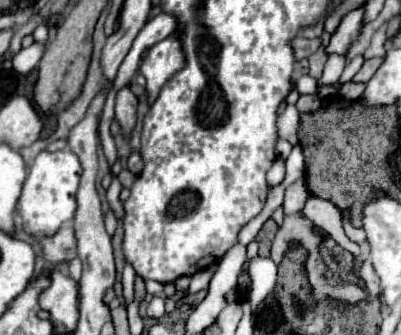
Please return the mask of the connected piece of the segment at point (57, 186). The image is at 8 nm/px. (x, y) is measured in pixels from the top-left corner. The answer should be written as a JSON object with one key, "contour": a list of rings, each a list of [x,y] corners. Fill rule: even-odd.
{"contour":[[[64,149],[64,151],[40,151],[38,157],[34,159],[32,167],[30,167],[30,175],[24,183],[24,191],[22,197],[18,201],[18,213],[24,219],[24,229],[32,235],[44,233],[44,235],[52,235],[58,231],[58,227],[64,221],[70,221],[74,217],[76,211],[76,189],[78,189],[78,181],[80,181],[80,161],[78,157]]]}

